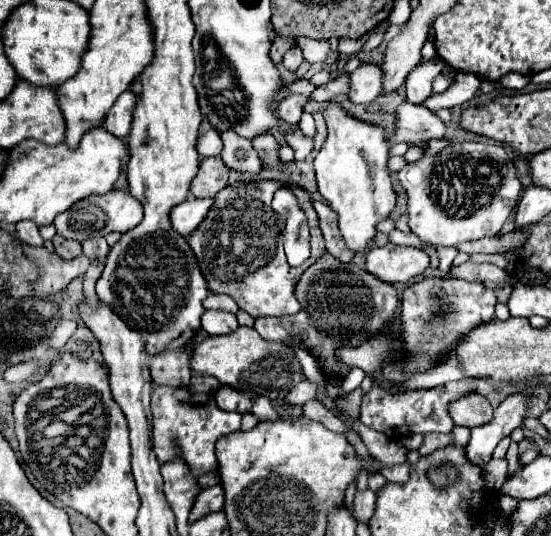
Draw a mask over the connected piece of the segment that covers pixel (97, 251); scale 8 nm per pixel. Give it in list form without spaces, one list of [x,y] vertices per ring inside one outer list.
[[[104,237],[89,238],[82,243],[83,254],[92,259],[104,258],[108,255],[110,247]]]

